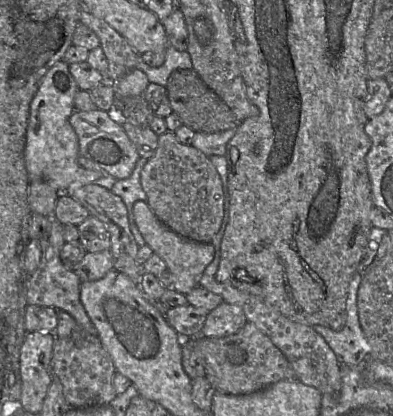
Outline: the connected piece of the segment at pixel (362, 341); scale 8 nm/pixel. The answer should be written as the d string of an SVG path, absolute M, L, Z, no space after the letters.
M356 272L350 282L346 300L347 318L341 330L334 331L321 325L312 326L334 351L340 364L363 365L371 357L371 347L358 316L357 295L362 277Z

